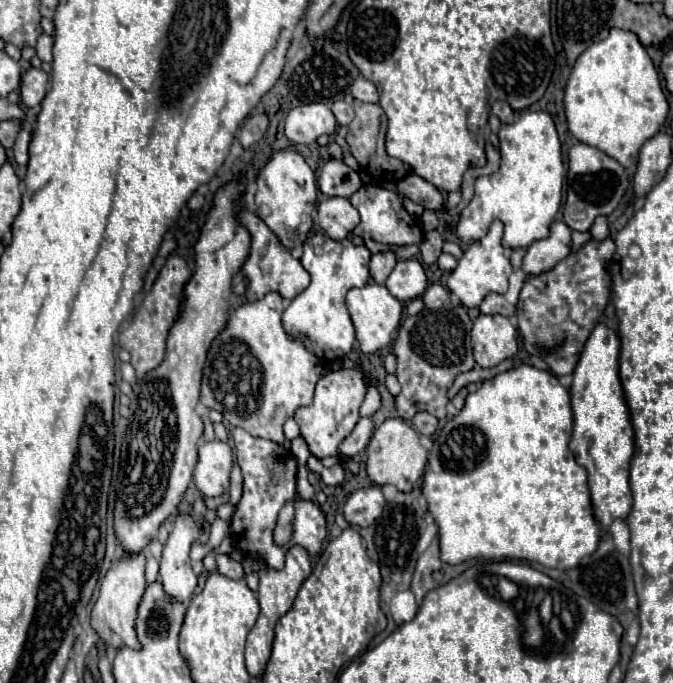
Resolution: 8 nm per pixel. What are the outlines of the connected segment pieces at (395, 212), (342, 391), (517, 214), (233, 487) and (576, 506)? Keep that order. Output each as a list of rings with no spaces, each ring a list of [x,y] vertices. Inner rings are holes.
[[[364,185],[360,191],[356,191],[356,195],[350,197],[350,203],[358,209],[362,217],[360,225],[354,229],[354,235],[388,245],[412,245],[412,243],[418,245],[422,241],[422,229],[418,221],[408,215],[400,197],[394,191],[376,185]]]
[[[362,367],[330,371],[328,375],[324,375],[318,381],[316,393],[314,393],[314,403],[310,407],[302,407],[294,413],[294,419],[300,425],[302,437],[306,439],[314,457],[324,459],[330,455],[338,455],[338,445],[352,433],[354,425],[360,419],[358,411],[364,401],[366,389],[368,389],[368,385],[366,385]]]
[[[530,110],[522,111],[514,123],[502,125],[498,139],[502,155],[500,169],[476,181],[476,195],[460,213],[456,235],[462,241],[478,241],[488,233],[492,221],[500,219],[504,223],[502,245],[510,249],[526,249],[548,235],[548,227],[562,203],[566,169],[562,163],[560,139],[547,112]]]
[[[234,465],[232,475],[230,475],[230,505],[236,505],[242,495],[242,473],[240,467]]]
[[[520,365],[498,373],[494,379],[484,381],[478,391],[470,393],[464,409],[446,423],[440,437],[434,441],[424,475],[422,493],[434,521],[438,523],[440,559],[450,565],[474,557],[524,559],[554,569],[570,569],[576,567],[582,557],[592,555],[600,543],[602,529],[592,511],[588,473],[576,463],[568,449],[570,435],[570,393],[548,371]],[[464,431],[472,431],[468,435],[472,439],[466,439]],[[442,445],[450,449],[458,447],[454,465],[442,461]]]

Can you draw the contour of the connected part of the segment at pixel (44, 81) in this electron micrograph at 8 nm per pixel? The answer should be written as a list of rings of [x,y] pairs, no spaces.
[[[30,67],[22,75],[22,85],[20,85],[20,97],[26,107],[36,107],[42,103],[46,95],[46,85],[48,85],[48,75],[42,69]]]

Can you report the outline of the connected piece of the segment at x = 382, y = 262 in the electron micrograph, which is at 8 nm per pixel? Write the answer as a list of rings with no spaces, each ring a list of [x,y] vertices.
[[[386,251],[386,253],[376,253],[376,255],[372,255],[372,261],[370,261],[370,275],[372,275],[372,279],[374,279],[376,283],[384,285],[394,267],[396,267],[396,257],[394,257],[394,253],[390,253],[390,251]]]

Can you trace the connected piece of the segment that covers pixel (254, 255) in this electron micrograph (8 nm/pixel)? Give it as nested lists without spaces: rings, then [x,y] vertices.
[[[242,207],[242,211],[240,211],[240,221],[244,223],[244,227],[252,235],[252,249],[250,249],[250,255],[248,255],[246,263],[242,265],[242,273],[250,281],[248,291],[246,291],[246,299],[248,301],[258,301],[268,291],[276,291],[284,299],[294,299],[296,295],[300,295],[300,291],[304,291],[310,283],[310,275],[302,267],[302,263],[296,261],[290,255],[290,251],[280,245],[278,237],[264,225],[264,221],[260,217],[256,217],[254,213],[250,213],[246,207]]]

